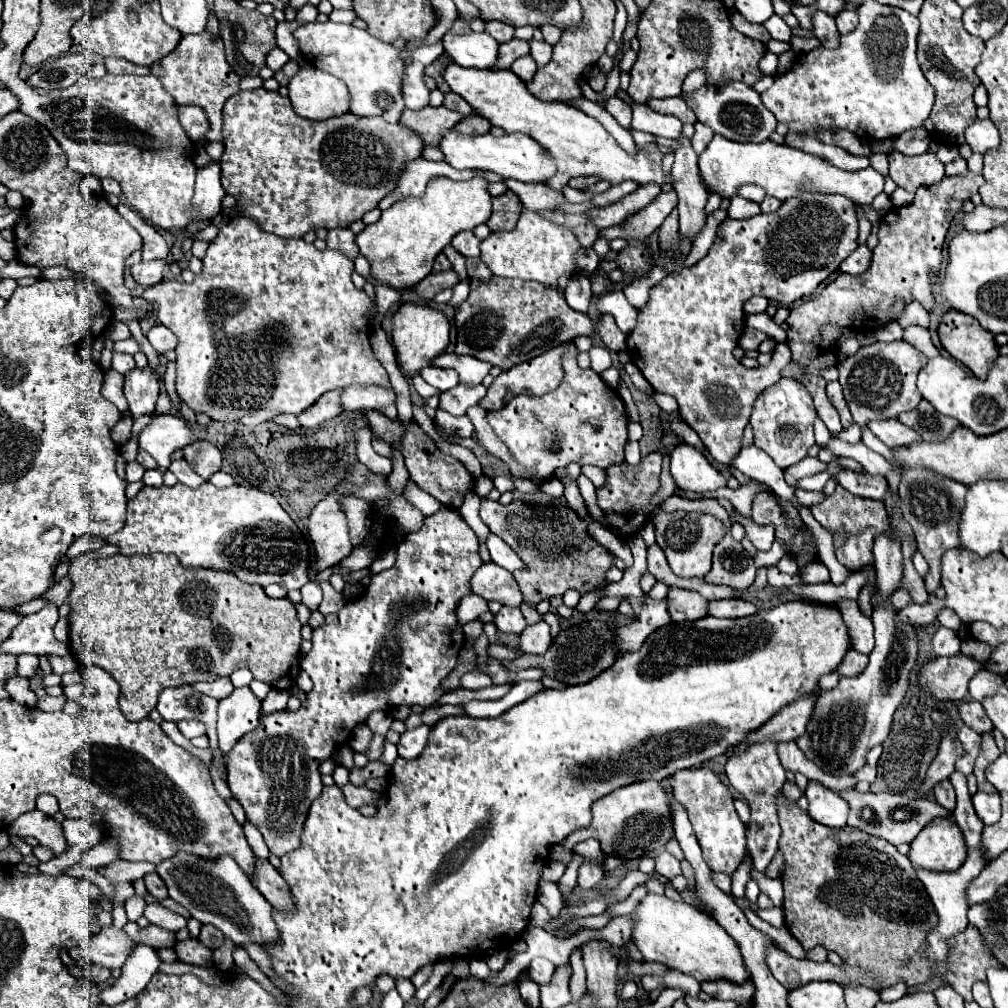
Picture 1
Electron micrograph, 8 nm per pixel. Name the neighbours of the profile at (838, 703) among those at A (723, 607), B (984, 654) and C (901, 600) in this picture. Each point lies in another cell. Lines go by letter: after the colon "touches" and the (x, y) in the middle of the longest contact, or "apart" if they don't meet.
A: apart
B: apart
C: touches (890, 605)

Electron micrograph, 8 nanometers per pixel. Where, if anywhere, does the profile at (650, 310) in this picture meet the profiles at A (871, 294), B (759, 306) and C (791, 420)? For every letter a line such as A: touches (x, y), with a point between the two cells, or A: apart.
A: touches (802, 299)
B: touches (752, 297)
C: touches (758, 395)

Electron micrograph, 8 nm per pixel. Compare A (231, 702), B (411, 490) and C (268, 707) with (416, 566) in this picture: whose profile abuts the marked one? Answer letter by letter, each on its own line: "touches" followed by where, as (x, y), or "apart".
A: touches (244, 735)
B: touches (434, 513)
C: touches (273, 712)

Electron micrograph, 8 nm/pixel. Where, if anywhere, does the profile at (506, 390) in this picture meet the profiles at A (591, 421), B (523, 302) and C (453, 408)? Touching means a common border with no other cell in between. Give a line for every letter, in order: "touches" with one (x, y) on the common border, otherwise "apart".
A: touches (536, 395)
B: touches (537, 355)
C: touches (485, 394)

